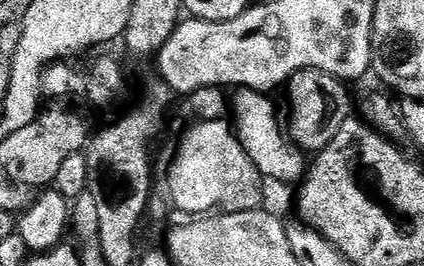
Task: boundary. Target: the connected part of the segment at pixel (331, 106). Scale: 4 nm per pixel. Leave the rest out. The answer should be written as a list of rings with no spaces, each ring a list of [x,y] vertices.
[[[306,68],[291,76],[285,85],[285,93],[287,92],[287,100],[291,103],[289,139],[296,148],[307,154],[318,154],[325,146],[329,146],[329,142],[333,142],[333,138],[337,138],[337,130],[341,130],[344,122],[353,116],[351,96],[347,93],[347,88],[344,81],[316,68]]]

